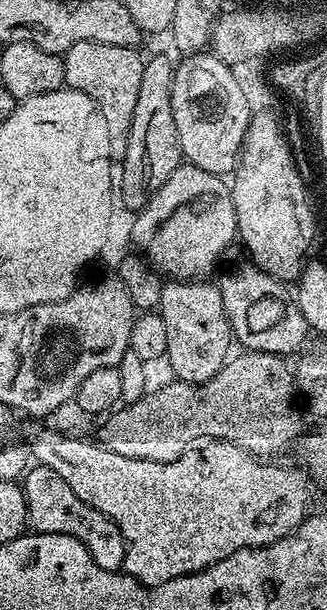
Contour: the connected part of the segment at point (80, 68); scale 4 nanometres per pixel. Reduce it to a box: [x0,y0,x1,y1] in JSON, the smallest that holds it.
[63,40,143,157]

